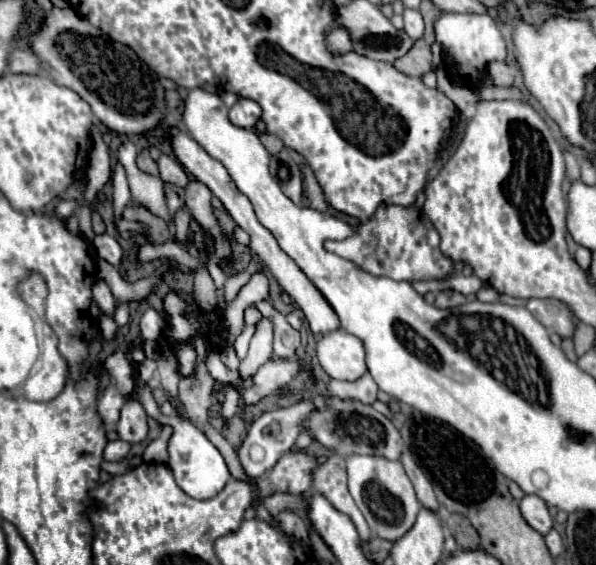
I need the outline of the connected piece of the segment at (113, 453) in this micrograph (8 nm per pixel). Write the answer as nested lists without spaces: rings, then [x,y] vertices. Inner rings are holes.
[[[116,439],[116,441],[110,441],[104,449],[104,459],[106,461],[120,461],[122,457],[126,457],[130,451],[130,443],[122,441],[122,439]]]

